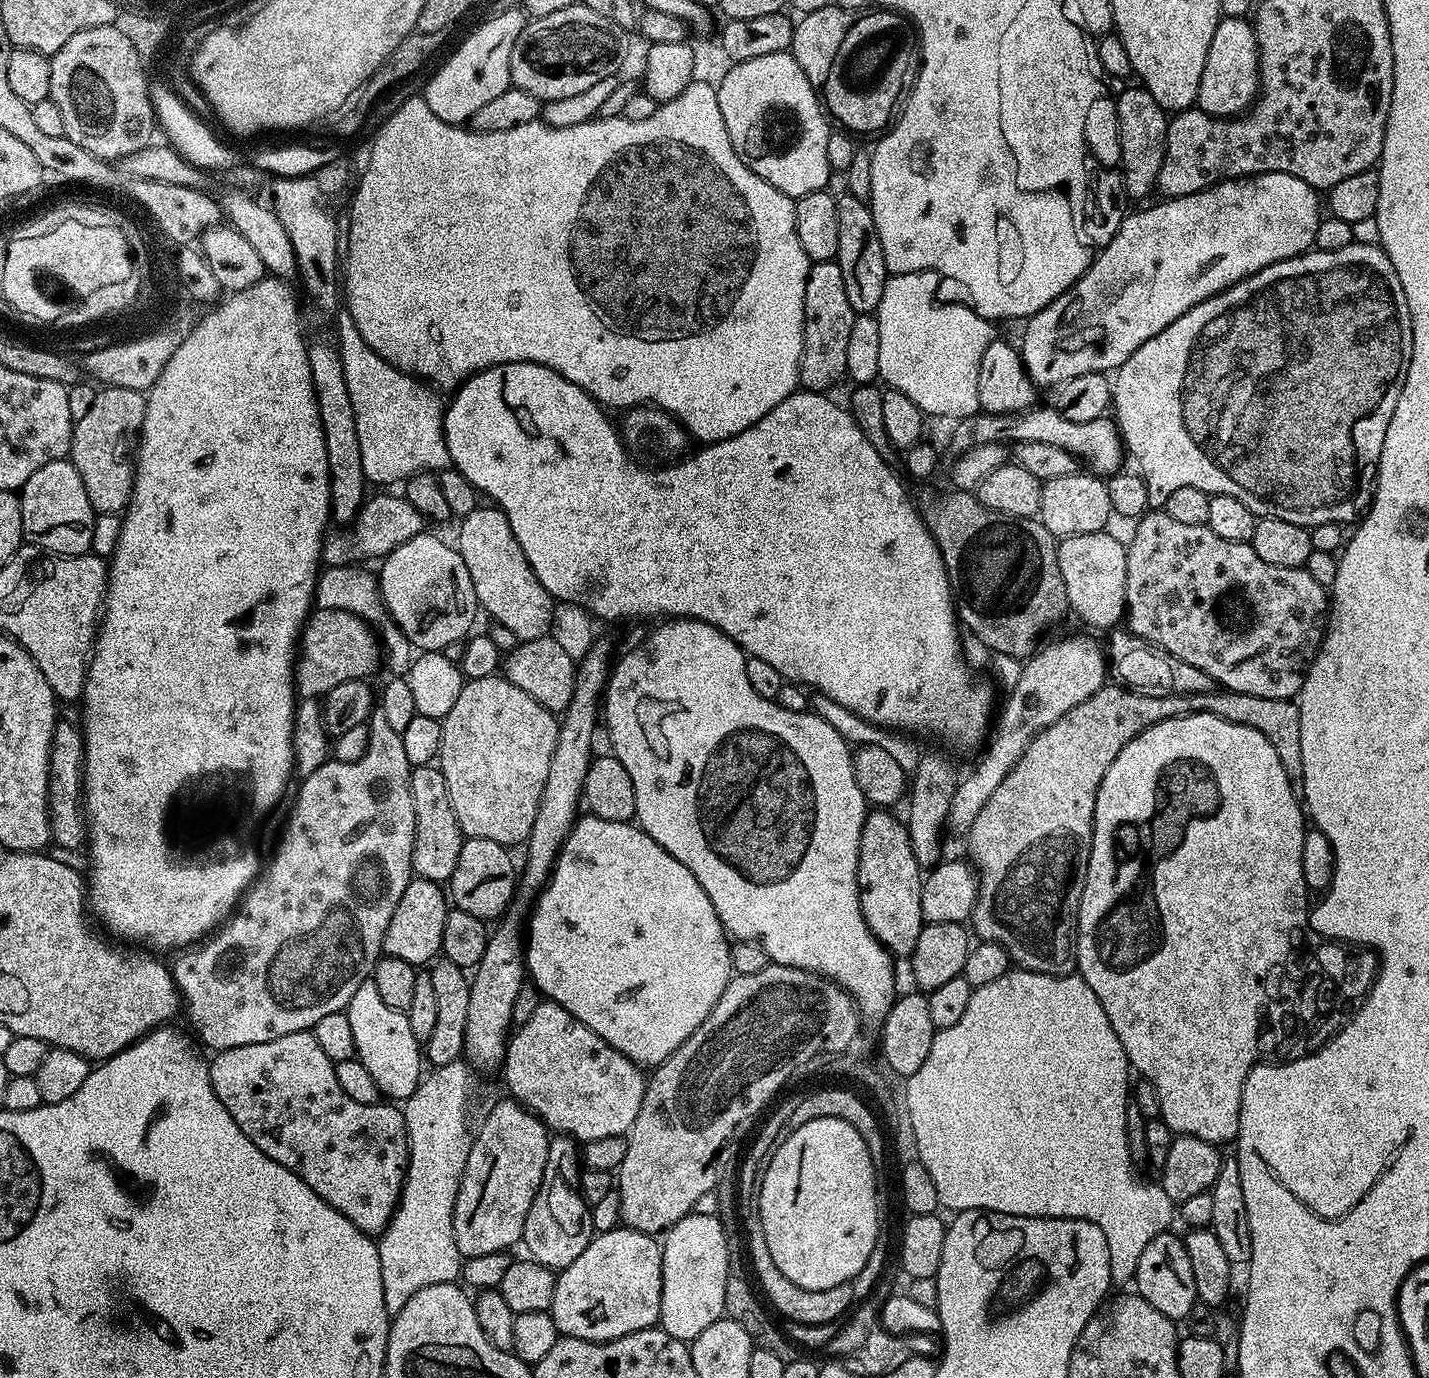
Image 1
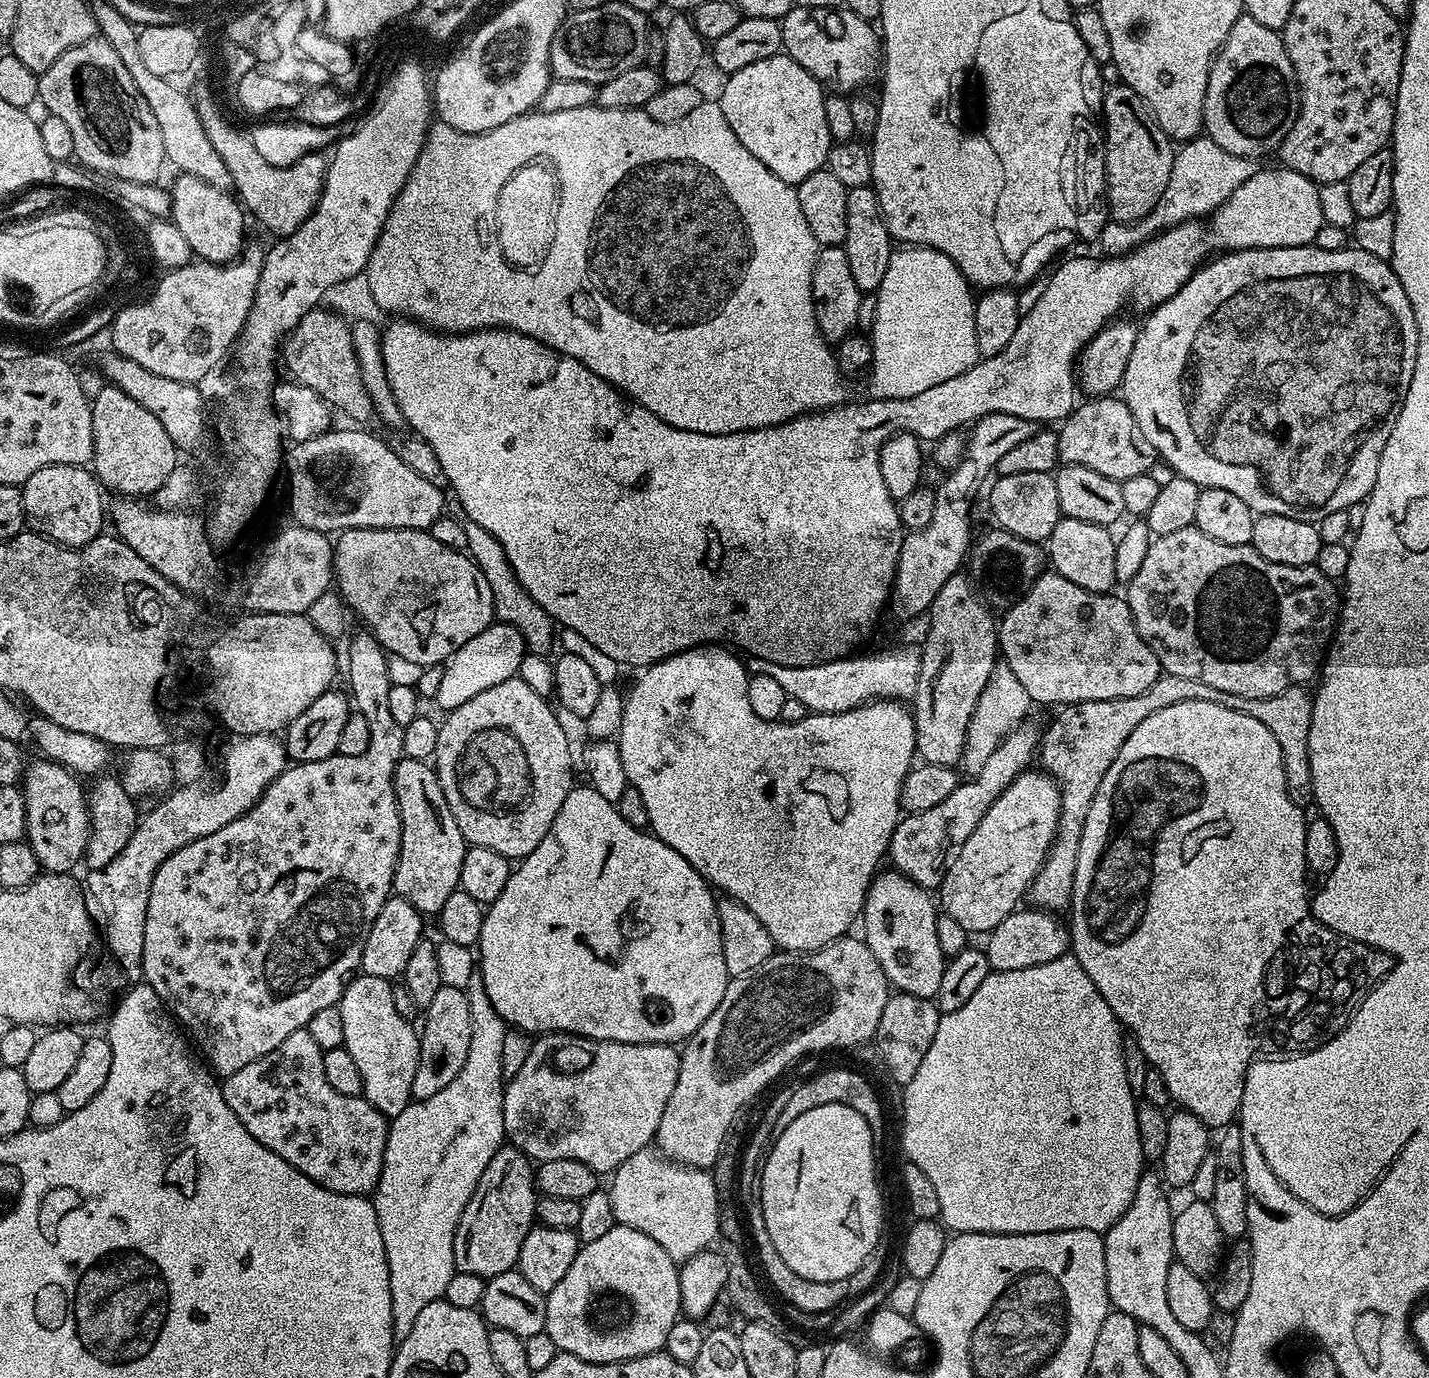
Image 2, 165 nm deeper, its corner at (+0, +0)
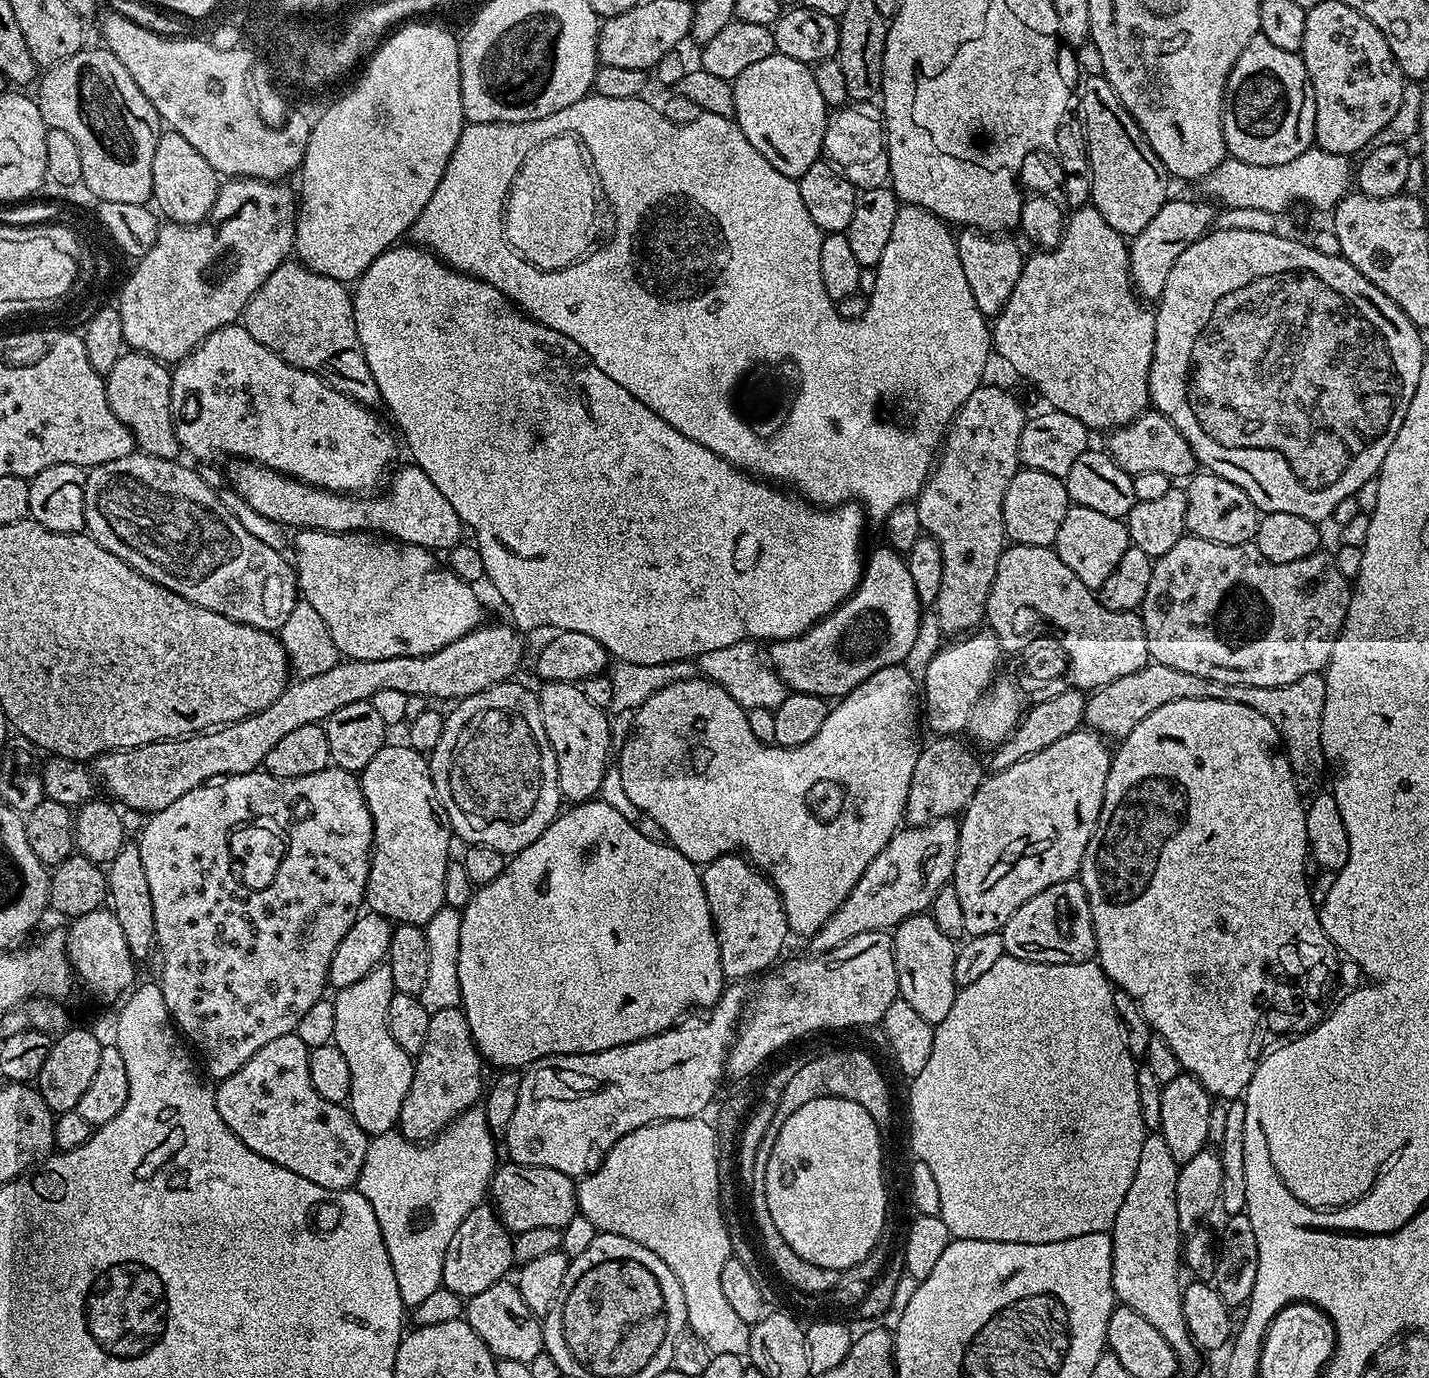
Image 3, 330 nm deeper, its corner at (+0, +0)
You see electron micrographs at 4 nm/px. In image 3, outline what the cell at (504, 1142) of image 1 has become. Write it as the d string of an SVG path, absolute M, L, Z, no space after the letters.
M487 1203L478 1205L466 1218L462 1218L462 1226L450 1238L450 1246L446 1246L446 1258L442 1262L443 1287L454 1290L462 1298L482 1294L494 1282L505 1279L508 1271L513 1271L514 1261L512 1259L513 1233L505 1228L495 1207Z

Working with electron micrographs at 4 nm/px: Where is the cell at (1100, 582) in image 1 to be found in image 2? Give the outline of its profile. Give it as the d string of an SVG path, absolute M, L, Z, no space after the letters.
M1069 516L1061 518L1046 541L1046 556L1051 567L1062 578L1070 578L1074 586L1082 586L1082 590L1111 593L1112 586L1117 583L1114 572L1116 541L1108 532L1111 531L1102 524L1078 522L1078 518Z

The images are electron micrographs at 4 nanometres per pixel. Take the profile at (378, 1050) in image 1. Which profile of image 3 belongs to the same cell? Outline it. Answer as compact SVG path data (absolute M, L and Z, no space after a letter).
M385 962L370 970L366 978L354 982L354 986L339 989L334 996L334 1043L338 1050L342 1050L346 1066L350 1066L350 1094L347 1103L354 1122L358 1122L358 1126L362 1126L369 1137L391 1132L399 1125L402 1102L406 1102L406 1094L410 1094L410 1082L416 1069L413 1056L406 1054L406 1050L402 1050L402 1046L390 1038L390 1030L386 1026L386 1010L395 992L394 974L390 974L390 966Z

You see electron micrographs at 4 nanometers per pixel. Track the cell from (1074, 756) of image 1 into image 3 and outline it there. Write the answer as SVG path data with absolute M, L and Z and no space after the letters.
M1148 662L1142 670L1126 674L1126 678L1118 678L1104 688L1095 689L1087 697L1083 723L1091 731L1119 742L1128 737L1130 730L1134 730L1142 718L1150 718L1150 714L1166 706L1166 702L1183 700L1229 700L1250 706L1250 710L1258 710L1258 714L1262 714L1262 718L1266 718L1280 735L1284 755L1288 757L1288 765L1294 774L1296 789L1302 794L1312 794L1321 787L1319 784L1324 780L1324 768L1329 767L1329 762L1322 750L1322 710L1326 702L1326 682L1319 672L1306 674L1306 678L1298 678L1298 682L1290 682L1286 686L1242 686L1198 678L1198 674L1186 674L1186 670L1174 670L1174 666Z

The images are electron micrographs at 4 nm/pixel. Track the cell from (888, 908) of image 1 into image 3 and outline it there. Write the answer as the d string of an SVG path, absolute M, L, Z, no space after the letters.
M921 914L906 918L901 924L891 929L892 953L894 966L898 974L899 999L910 1002L914 1011L922 1014L926 1022L937 1025L950 1014L950 1006L954 1006L954 998L958 991L954 982L954 958L957 945L938 930L931 915Z

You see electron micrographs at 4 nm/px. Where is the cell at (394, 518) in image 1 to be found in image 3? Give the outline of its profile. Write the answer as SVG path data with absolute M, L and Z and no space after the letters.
M133 450L126 458L114 458L114 462L106 462L102 466L91 469L86 478L86 510L84 511L84 527L87 535L98 542L110 554L118 554L122 562L126 562L134 570L141 572L146 578L158 582L166 590L194 602L194 606L206 606L206 610L214 610L214 614L222 614L234 622L242 622L246 626L261 628L275 633L290 618L290 610L298 602L298 581L296 569L291 563L284 561L284 556L276 548L271 548L264 540L259 540L226 505L220 501L220 496L192 468L180 464L179 459L163 460L157 456L147 456L145 452Z

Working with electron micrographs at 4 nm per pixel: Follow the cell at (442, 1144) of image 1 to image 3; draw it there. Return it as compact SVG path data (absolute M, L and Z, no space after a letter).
M473 1106L451 1120L434 1139L427 1142L408 1140L396 1130L369 1139L366 1162L362 1162L354 1188L362 1194L362 1198L366 1198L366 1202L370 1202L370 1206L374 1206L374 1218L378 1218L378 1230L382 1230L382 1238L390 1254L390 1266L394 1266L394 1278L398 1278L398 1294L402 1294L405 1309L416 1308L418 1302L443 1285L442 1262L446 1258L450 1238L454 1238L458 1226L462 1226L462 1218L485 1203L489 1195L492 1175L498 1167L496 1144L498 1148L497 1137L493 1136L480 1106Z

